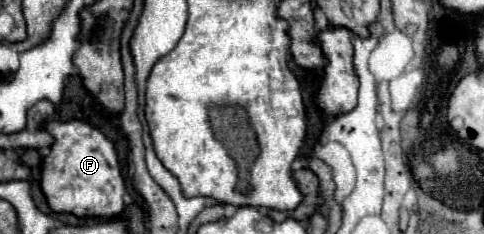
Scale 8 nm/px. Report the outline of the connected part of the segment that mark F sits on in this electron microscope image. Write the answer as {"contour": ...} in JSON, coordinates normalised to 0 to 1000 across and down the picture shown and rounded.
{"contour":[[[105,517],[89,534],[114,594],[105,654],[89,688],[85,739],[85,808],[97,842],[97,868],[118,910],[151,910],[159,927],[238,927],[254,902],[254,833],[258,833],[258,765],[250,748],[246,671],[238,620],[196,543],[176,517]]]}

